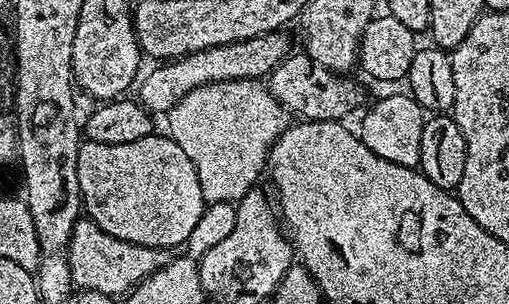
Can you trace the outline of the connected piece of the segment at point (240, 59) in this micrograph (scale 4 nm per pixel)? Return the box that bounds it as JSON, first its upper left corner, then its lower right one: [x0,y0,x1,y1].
[139,30,290,114]

